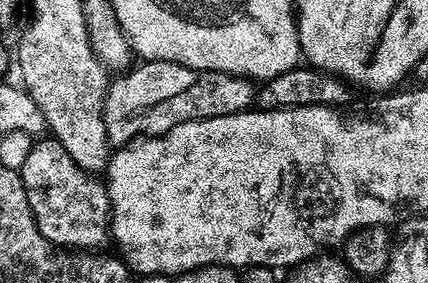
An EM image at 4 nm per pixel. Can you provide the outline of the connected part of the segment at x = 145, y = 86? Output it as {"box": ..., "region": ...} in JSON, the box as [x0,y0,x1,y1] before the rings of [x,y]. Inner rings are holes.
{"box":[104,60,258,146],"region":[[[145,60],[139,66],[141,68],[133,67],[117,75],[120,77],[117,80],[115,77],[108,85],[104,121],[108,123],[109,145],[127,146],[141,138],[162,136],[182,122],[194,122],[206,118],[218,118],[226,114],[247,112],[253,107],[258,96],[258,88],[253,81],[242,76],[234,76],[230,72],[199,72],[181,64],[161,60]]]}

